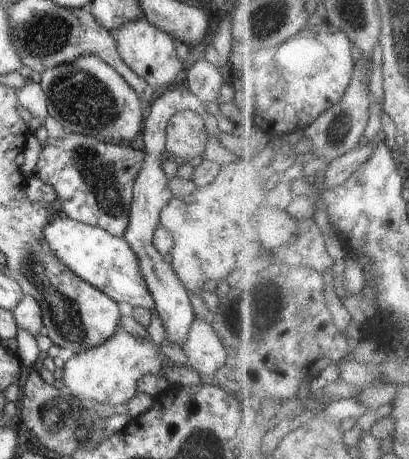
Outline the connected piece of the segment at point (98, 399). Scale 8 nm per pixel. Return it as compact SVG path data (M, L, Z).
M120 326L110 338L73 355L65 362L63 392L77 396L89 407L95 403L127 403L137 393L137 384L141 376L164 375L159 349L152 339L134 336Z

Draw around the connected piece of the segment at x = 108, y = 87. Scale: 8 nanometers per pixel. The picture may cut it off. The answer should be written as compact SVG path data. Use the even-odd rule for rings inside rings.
M82 55L41 72L41 85L46 97L50 117L54 117L68 133L92 135L101 141L130 144L134 136L143 131L142 104L133 88L109 64L98 56Z

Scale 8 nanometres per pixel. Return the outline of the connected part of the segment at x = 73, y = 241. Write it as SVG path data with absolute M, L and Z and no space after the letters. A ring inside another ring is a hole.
M58 213L42 229L49 249L65 267L79 279L91 284L116 302L128 302L133 307L151 309L154 299L139 269L139 260L124 237L112 236L106 230L84 224Z

